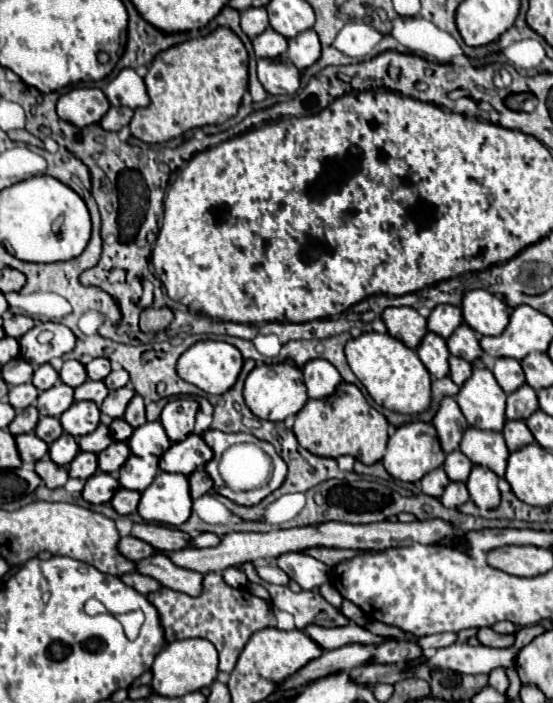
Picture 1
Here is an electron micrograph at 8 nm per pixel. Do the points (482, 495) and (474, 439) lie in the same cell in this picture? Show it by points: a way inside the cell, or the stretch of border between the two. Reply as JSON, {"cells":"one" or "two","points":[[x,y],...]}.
{"cells":"two","points":[[473,465],[485,466],[486,468],[492,470],[492,472],[495,472],[501,479]]}

